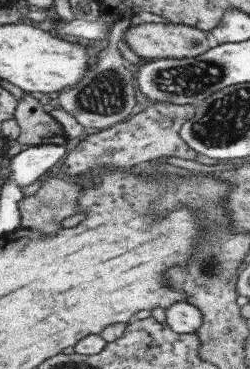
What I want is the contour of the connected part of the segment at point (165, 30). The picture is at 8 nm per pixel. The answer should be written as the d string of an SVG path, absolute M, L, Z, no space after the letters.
M141 23L132 25L123 36L128 47L145 61L159 61L160 59L187 59L198 57L210 49L206 31L190 24Z

